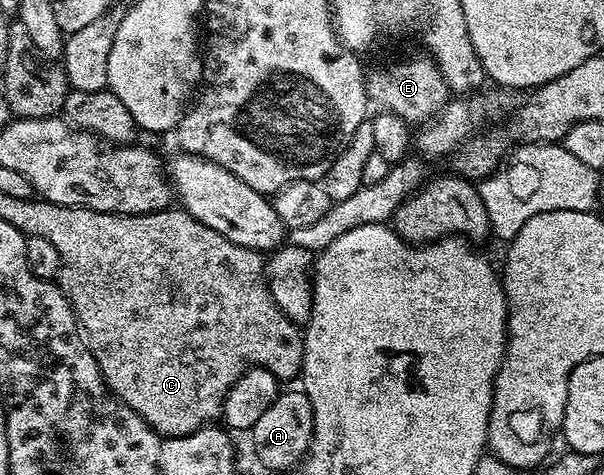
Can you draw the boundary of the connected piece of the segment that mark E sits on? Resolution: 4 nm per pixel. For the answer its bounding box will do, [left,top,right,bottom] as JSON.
[364,53,450,125]

